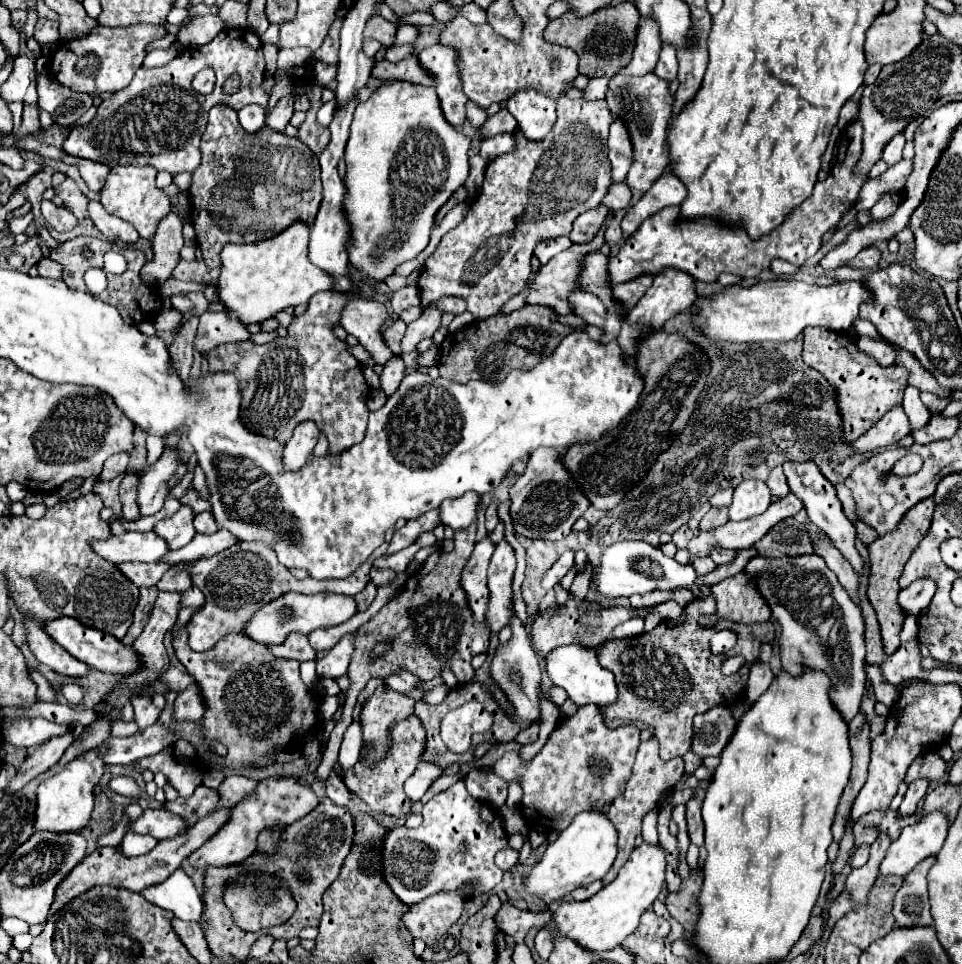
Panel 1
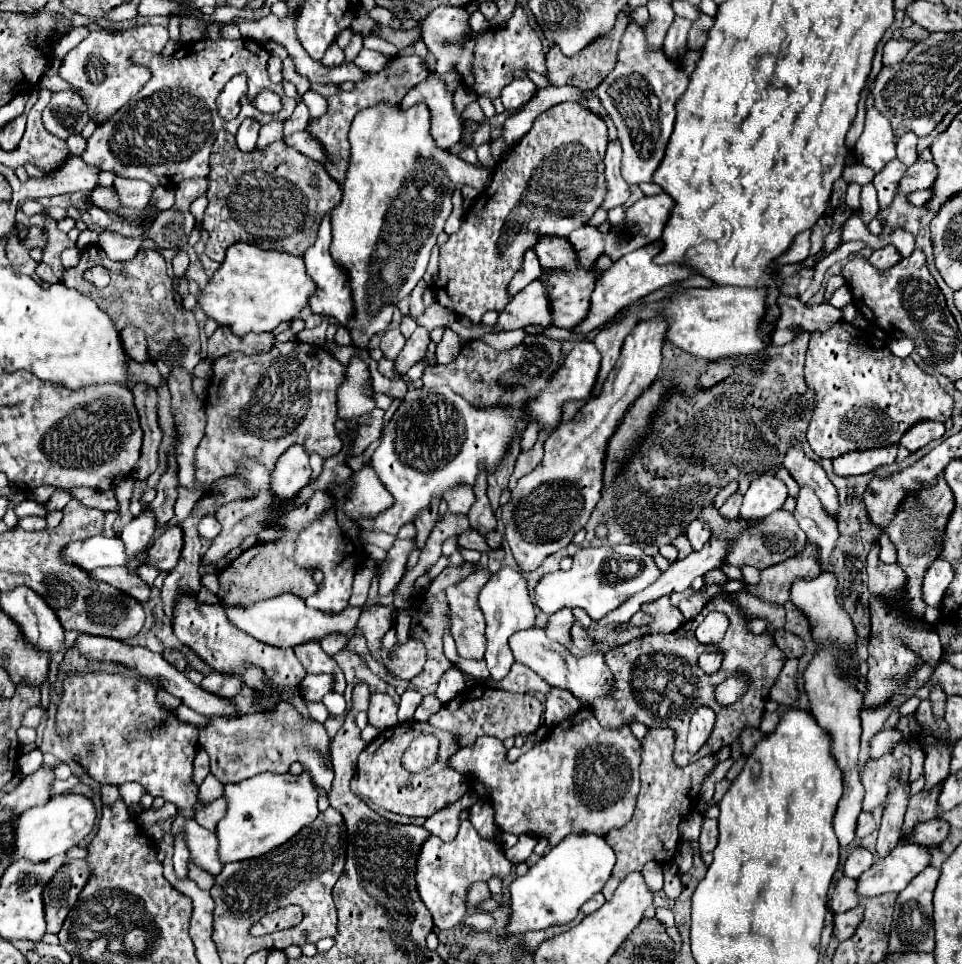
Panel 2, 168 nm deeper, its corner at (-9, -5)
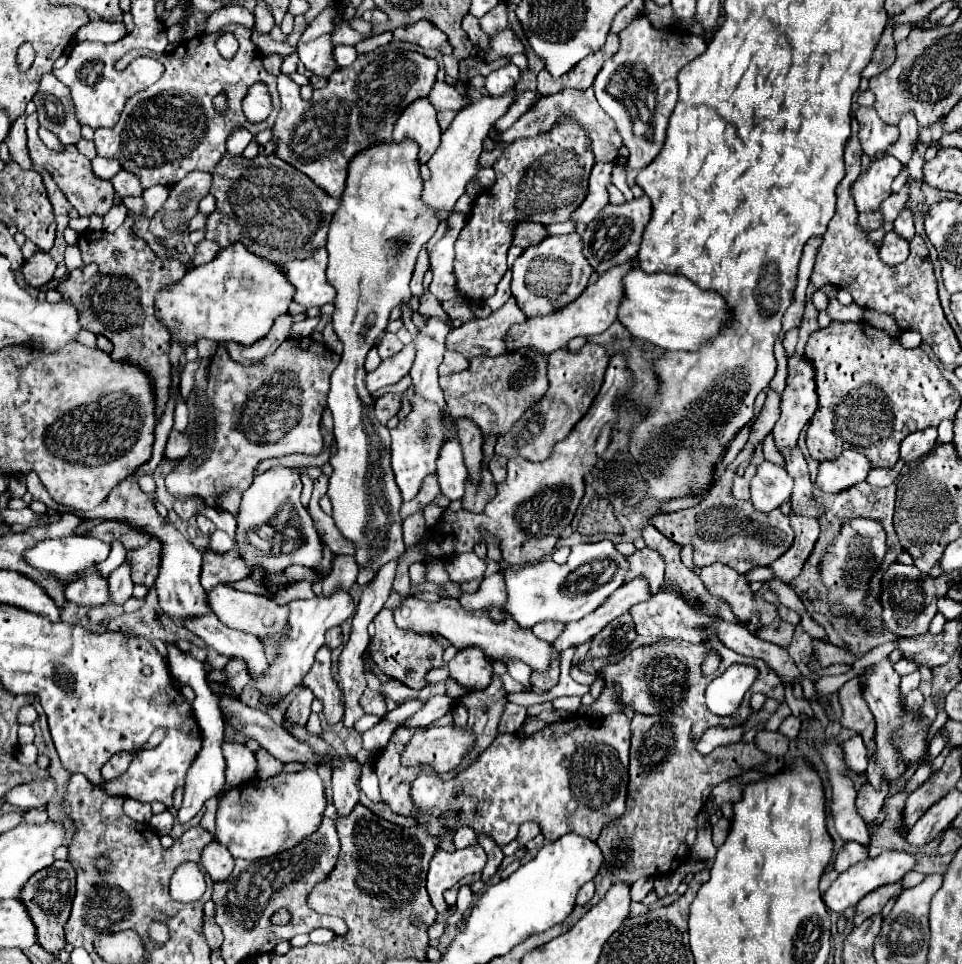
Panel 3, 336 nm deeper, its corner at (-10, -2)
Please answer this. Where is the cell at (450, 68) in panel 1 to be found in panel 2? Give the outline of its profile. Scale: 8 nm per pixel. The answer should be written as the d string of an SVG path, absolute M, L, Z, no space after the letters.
M437 74L429 76L429 80L425 84L411 88L401 102L401 110L407 110L419 102L423 102L431 112L429 132L435 140L435 146L445 150L445 148L451 148L453 144L457 144L461 140L463 118L459 114L455 114L453 94L445 92L445 86L441 84Z

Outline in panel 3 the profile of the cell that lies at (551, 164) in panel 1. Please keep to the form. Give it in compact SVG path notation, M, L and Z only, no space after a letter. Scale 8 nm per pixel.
M562 117L562 121L558 121L558 125L552 125L550 131L546 131L538 137L516 139L514 143L510 143L504 149L502 157L492 167L496 171L496 183L490 189L482 191L482 195L478 195L478 199L474 201L474 207L472 207L472 215L456 239L454 273L458 279L458 283L456 283L458 291L466 299L476 301L476 303L492 297L498 281L504 277L504 273L508 269L506 253L512 245L514 229L516 229L518 221L534 221L534 223L542 223L542 225L568 221L572 217L574 209L578 209L578 205L582 205L582 201L586 199L586 181L590 177L592 167L594 167L594 153L590 149L590 135L572 117Z

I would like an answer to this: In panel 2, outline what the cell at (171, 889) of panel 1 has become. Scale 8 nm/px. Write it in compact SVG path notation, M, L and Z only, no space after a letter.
M179 834L173 838L175 842L175 850L173 850L173 864L175 864L175 872L179 878L187 876L187 860L189 860L189 850L187 850L187 842L185 836Z

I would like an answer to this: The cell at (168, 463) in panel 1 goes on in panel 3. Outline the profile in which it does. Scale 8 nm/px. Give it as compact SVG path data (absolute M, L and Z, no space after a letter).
M130 561L122 563L118 569L110 573L110 593L112 593L112 603L126 603L132 597L132 587L134 583L130 581Z

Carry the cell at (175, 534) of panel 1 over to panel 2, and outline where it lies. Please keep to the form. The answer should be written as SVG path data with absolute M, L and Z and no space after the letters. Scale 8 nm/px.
M179 526L165 528L165 532L147 550L147 566L153 566L161 572L169 572L173 566L177 566L181 544L183 544L181 528Z

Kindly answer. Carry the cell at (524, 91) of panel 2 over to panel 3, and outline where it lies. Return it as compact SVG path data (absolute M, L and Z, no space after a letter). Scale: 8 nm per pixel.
M510 63L486 77L486 91L492 97L502 97L502 93L508 93L518 83L520 83L520 69Z

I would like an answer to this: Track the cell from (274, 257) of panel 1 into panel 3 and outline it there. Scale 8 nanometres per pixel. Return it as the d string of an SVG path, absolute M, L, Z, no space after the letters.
M234 243L222 249L206 265L194 267L178 285L162 289L156 297L158 317L164 325L178 333L184 345L208 337L216 343L236 341L240 345L252 345L262 339L276 317L288 311L294 299L294 285L282 273L282 265L266 261L250 253L242 243Z

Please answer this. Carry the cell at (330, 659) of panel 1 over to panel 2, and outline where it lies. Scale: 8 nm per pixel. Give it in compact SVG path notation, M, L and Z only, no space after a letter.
M317 674L317 676L305 676L299 684L299 694L305 702L321 702L321 698L331 692L331 686L333 686L333 676L323 676L323 674Z

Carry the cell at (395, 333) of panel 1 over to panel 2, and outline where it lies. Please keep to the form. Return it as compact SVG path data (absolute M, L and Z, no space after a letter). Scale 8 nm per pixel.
M395 328L395 330L387 330L387 332L383 334L379 348L381 348L381 352L383 352L383 356L385 356L387 360L395 360L397 354L401 352L403 344L405 344L405 338L403 338L403 334Z

